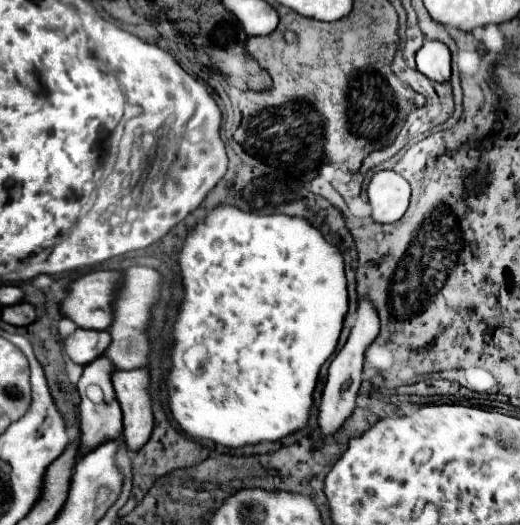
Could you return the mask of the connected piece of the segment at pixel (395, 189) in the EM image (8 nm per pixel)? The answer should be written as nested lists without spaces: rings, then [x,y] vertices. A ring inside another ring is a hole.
[[[383,170],[371,178],[367,194],[375,222],[397,222],[409,206],[411,186],[397,172]]]

